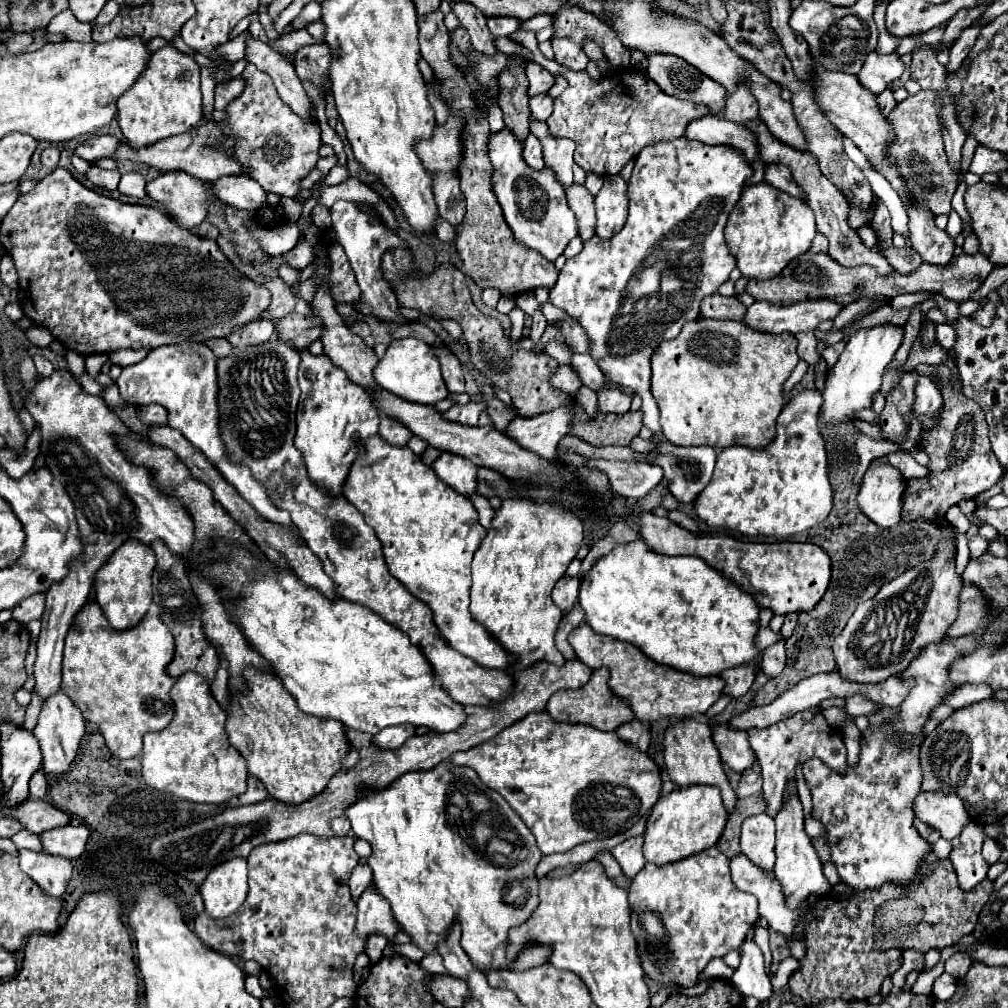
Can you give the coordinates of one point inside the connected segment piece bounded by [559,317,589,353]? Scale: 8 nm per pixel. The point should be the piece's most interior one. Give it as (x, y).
(573, 332)

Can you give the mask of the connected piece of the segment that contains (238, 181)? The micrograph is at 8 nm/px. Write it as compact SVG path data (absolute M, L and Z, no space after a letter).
M245 175L239 177L221 177L215 183L211 183L217 197L239 211L247 211L251 215L257 215L267 203L267 193L259 183L253 183L253 179L247 179Z

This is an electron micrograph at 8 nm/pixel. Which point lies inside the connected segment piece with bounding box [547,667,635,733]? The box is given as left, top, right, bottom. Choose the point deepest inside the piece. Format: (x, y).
(594, 704)

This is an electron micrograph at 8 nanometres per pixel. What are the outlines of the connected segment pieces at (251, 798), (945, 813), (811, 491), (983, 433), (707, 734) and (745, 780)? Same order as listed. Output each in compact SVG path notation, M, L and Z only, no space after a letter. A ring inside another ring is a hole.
M249 777L247 779L247 791L239 797L241 805L253 805L253 803L261 803L267 799L267 791L263 787L263 783L259 783L257 779Z
M921 791L915 797L915 815L929 827L937 829L947 841L957 837L971 823L963 801L957 795L943 793Z
M805 389L789 399L777 417L777 433L771 443L761 449L749 449L745 445L731 445L721 449L711 483L701 491L695 501L697 515L711 527L725 527L749 537L791 537L807 531L827 519L833 509L833 491L829 483L829 461L825 461L825 441L819 431L817 415L821 407L821 391Z
M955 355L949 356L949 361L943 365L919 364L915 370L919 375L937 375L943 379L943 403L945 411L941 413L941 425L933 429L931 433L925 433L923 437L927 439L925 453L931 457L929 471L931 477L917 481L911 479L905 493L903 493L903 513L901 517L905 521L915 521L915 519L925 519L933 521L935 513L945 513L951 505L959 503L963 497L977 497L979 493L991 489L1001 473L1003 467L997 463L997 457L991 451L989 435L987 435L987 423L985 423L985 413L973 399L967 399L963 393L955 393L951 389L951 379L960 378Z
M685 719L685 721L679 721L677 725L667 729L667 733L665 733L665 767L667 767L671 781L677 783L681 789L691 787L691 785L719 787L727 813L733 811L737 797L727 781L727 775L723 773L721 757L719 757L719 751L711 739L711 729L707 723L699 723L695 719Z
M753 763L751 769L745 769L741 773L741 779L739 779L739 785L737 785L737 797L743 799L743 797L749 797L749 795L761 793L761 785L763 785L761 769L759 769L757 763Z

